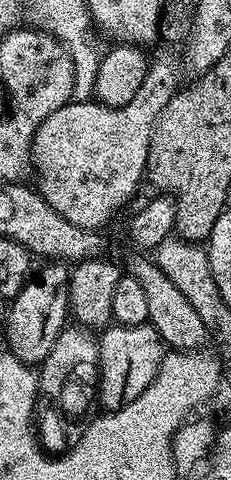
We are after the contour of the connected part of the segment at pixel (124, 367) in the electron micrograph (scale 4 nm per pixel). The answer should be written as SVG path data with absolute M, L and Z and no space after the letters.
M110 324L101 331L100 349L96 363L98 393L97 401L102 401L101 409L109 412L119 410L124 404L132 404L148 384L158 374L162 363L164 343L156 328L149 324L141 326L119 326Z

